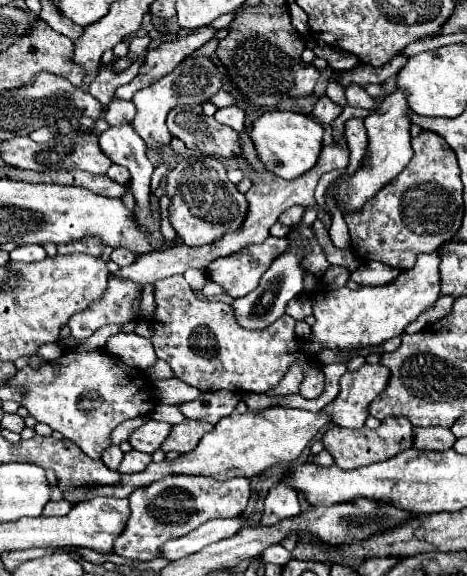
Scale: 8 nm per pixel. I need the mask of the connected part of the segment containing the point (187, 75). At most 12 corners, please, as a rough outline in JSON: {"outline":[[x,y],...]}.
{"outline":[[190,55],[132,97],[148,147],[168,145],[168,113],[224,87],[212,59]]}

